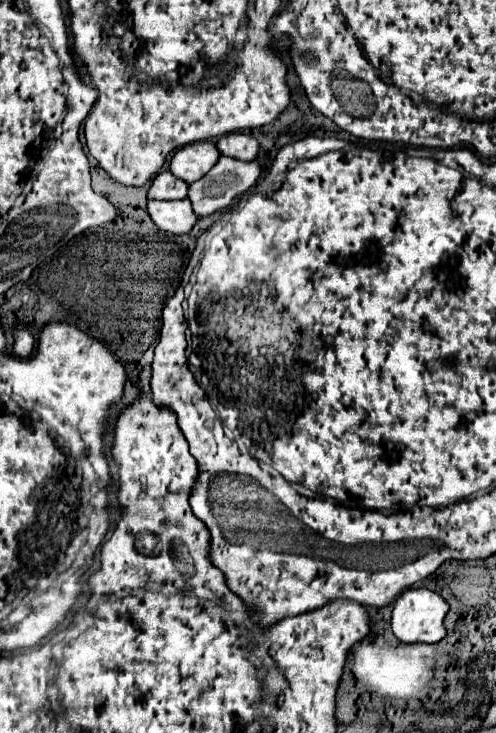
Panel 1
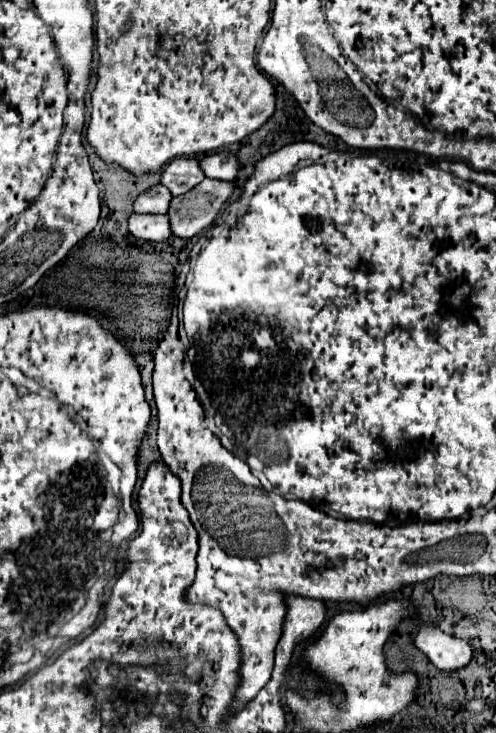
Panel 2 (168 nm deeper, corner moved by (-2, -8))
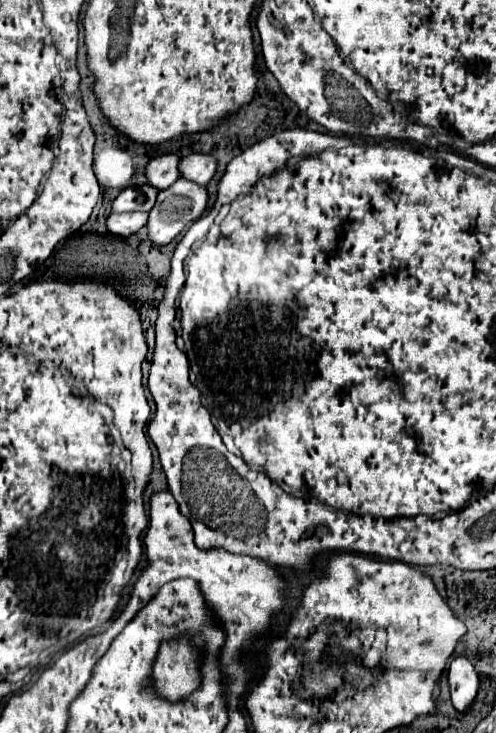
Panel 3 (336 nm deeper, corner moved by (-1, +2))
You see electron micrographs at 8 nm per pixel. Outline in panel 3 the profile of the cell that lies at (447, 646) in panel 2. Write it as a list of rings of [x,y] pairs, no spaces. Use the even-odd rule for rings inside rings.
[[[454,656],[448,666],[448,682],[452,704],[456,710],[466,712],[478,692],[478,672],[466,656]]]

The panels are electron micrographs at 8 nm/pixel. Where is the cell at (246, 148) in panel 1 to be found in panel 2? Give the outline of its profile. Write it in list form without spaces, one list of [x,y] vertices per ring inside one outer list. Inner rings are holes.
[[[221,152],[221,154],[205,156],[205,158],[199,162],[199,168],[203,170],[203,174],[205,174],[207,178],[231,182],[231,180],[235,180],[235,176],[237,176],[239,162],[237,162],[237,156],[235,156],[235,154],[231,154],[231,152]]]

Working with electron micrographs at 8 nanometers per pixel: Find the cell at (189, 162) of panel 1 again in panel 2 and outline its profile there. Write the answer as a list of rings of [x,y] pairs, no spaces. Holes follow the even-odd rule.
[[[175,158],[163,170],[161,184],[167,186],[173,196],[179,196],[195,188],[203,178],[205,176],[199,170],[199,162],[195,158]]]

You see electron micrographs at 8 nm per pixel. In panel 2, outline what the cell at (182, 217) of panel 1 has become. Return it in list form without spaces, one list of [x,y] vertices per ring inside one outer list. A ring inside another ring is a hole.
[[[131,214],[129,216],[129,232],[135,238],[151,240],[151,242],[163,242],[171,236],[171,226],[167,216],[155,216],[155,214]]]

